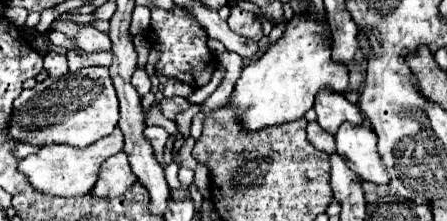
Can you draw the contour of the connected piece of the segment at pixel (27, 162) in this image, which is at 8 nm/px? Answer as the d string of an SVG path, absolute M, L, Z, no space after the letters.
M115 128L109 136L93 142L91 146L85 148L71 148L71 146L43 146L39 152L29 154L17 162L19 170L25 174L29 184L49 196L79 196L79 194L89 194L91 188L97 182L97 174L101 168L101 162L117 152L123 150L123 134L119 128Z

